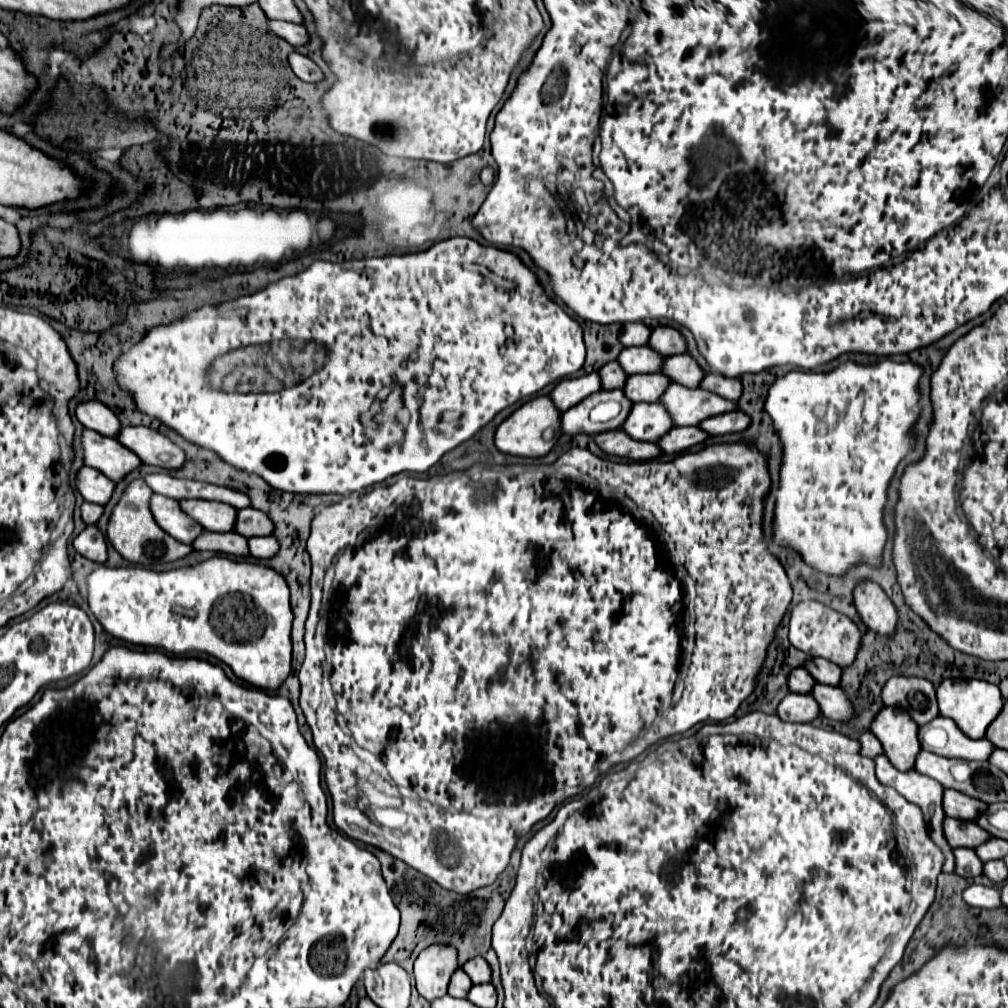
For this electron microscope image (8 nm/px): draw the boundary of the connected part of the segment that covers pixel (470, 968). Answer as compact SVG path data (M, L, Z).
M473 957L463 965L463 971L471 977L473 983L489 983L491 981L491 967L483 957Z

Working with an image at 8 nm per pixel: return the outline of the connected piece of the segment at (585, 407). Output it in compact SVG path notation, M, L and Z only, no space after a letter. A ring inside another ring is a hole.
M601 389L601 391L593 393L593 395L589 395L589 397L585 397L581 403L577 403L575 407L571 407L569 411L563 413L563 433L587 433L587 435L595 433L597 435L597 433L603 433L603 431L617 429L617 427L621 427L625 423L627 415L631 411L631 405L633 405L633 401L629 401L621 389L611 389L611 391ZM609 399L615 399L615 401L621 403L621 407L623 407L621 413L615 419L607 421L607 423L593 423L589 419L589 411L597 403L609 401Z

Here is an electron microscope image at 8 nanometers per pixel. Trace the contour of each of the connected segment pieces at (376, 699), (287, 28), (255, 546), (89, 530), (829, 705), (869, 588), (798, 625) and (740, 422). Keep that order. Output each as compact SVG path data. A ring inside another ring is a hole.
M715 443L701 451L679 455L667 463L655 459L641 463L615 463L595 457L587 449L569 449L553 465L531 467L525 473L473 465L467 471L455 471L443 477L403 477L391 487L375 489L365 497L343 499L337 505L325 507L313 519L311 537L306 544L311 560L310 592L313 599L305 622L307 655L299 671L299 705L313 731L313 743L325 757L325 781L333 799L333 821L337 829L355 841L391 853L439 883L443 889L467 895L479 887L495 883L495 879L507 869L511 851L523 835L523 829L527 835L557 803L591 787L601 773L607 773L611 765L617 765L616 753L627 749L627 762L630 762L659 739L685 733L697 723L725 721L733 717L739 705L755 691L767 649L773 643L775 631L787 615L793 597L787 573L781 561L767 549L763 535L763 509L771 489L767 461L767 455L749 443ZM565 463L569 463L569 481L567 475L559 471ZM684 570L697 587L695 616L689 616L686 629L683 629L684 614L681 619L683 576L679 575ZM324 578L334 578L333 601L339 603L327 605L327 635L325 645L319 645L313 637L319 626ZM675 601L679 607L677 621ZM692 661L697 673L695 669L687 673ZM675 683L679 701L671 707ZM643 715L659 717L653 723L645 723ZM611 755L615 755L615 763L611 761L609 765L607 757Z
M269 21L269 27L279 37L285 37L293 47L301 47L311 41L311 37L303 25L295 25L295 23L287 23L287 21Z
M273 535L253 537L253 539L249 539L249 549L255 559L271 559L279 551L279 541Z
M89 525L85 527L85 531L81 531L75 541L73 541L73 547L87 559L95 561L95 563L105 563L107 561L107 543L105 543L105 537L103 533L95 527L95 525Z
M819 683L819 685L815 685L811 695L817 699L817 703L821 705L821 711L827 719L843 721L843 723L853 719L855 709L853 709L853 703L847 699L843 689Z
M859 581L853 591L855 607L865 625L881 635L893 633L897 625L897 613L883 589L873 581Z
M801 601L791 609L789 641L793 647L801 649L811 657L823 657L839 667L849 667L855 661L857 651L861 647L861 631L847 615L837 613L835 609L819 601Z
M737 409L731 413L723 413L719 417L711 417L711 419L703 421L699 427L709 431L709 435L725 435L725 433L745 431L749 425L751 425L751 417Z

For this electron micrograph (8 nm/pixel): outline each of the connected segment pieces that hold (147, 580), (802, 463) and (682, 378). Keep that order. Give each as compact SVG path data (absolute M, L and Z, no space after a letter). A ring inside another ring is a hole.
M211 557L205 563L171 569L163 573L139 565L117 567L117 569L101 565L89 575L87 583L89 583L91 613L103 625L103 629L117 639L123 639L133 645L145 645L157 649L161 647L175 655L185 655L191 651L209 653L219 661L227 663L239 679L259 689L275 691L291 673L293 613L289 605L289 587L283 575L279 575L277 571L273 571L263 563Z
M883 359L877 365L857 365L853 361L839 365L835 371L831 373L805 373L805 371L791 371L785 377L777 379L767 395L765 401L765 411L771 415L783 447L785 447L785 457L783 457L783 465L781 465L781 493L777 497L777 509L775 509L775 523L773 523L773 533L775 539L779 541L779 545L791 547L795 551L801 553L801 557L815 567L817 571L829 573L829 575L845 575L853 565L859 563L869 563L873 567L877 567L881 563L881 553L887 541L887 533L883 527L883 505L887 502L887 483L890 483L899 462L914 451L915 445L913 438L909 435L912 426L917 421L917 413L919 413L919 395L917 389L913 389L913 393L907 393L907 377L911 377L911 381L915 381L921 377L921 367L913 365L913 363L895 363L891 359Z
M689 353L667 357L663 373L671 377L675 383L681 383L685 387L699 387L705 377L705 371L697 365L697 361Z

